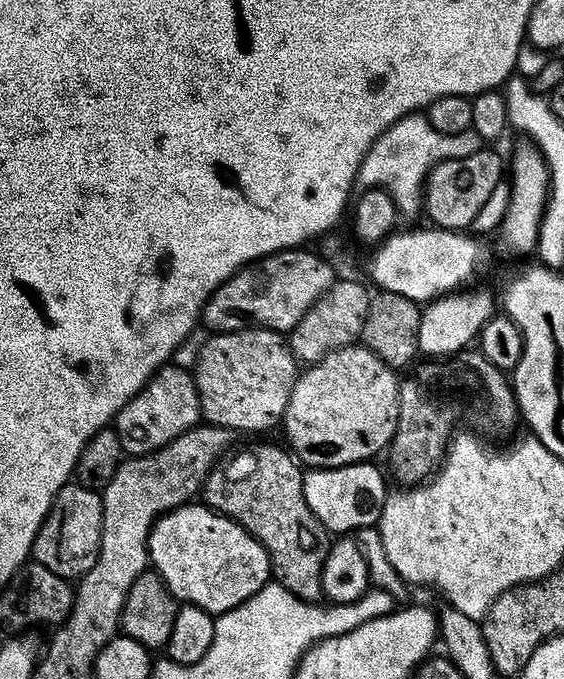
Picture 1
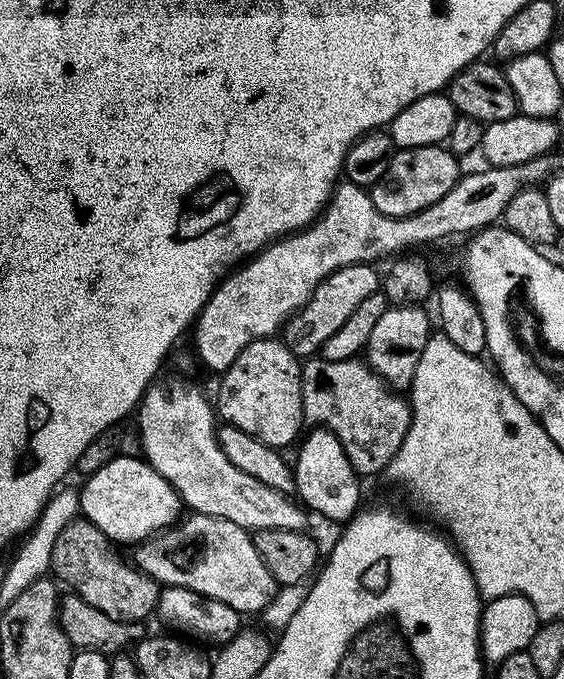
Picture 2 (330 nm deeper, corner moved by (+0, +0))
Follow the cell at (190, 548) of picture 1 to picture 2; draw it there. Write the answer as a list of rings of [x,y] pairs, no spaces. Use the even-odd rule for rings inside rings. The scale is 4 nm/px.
[[[139,455],[116,456],[83,483],[84,488],[79,489],[83,519],[98,526],[98,530],[117,545],[135,546],[165,528],[171,528],[181,519],[182,501],[174,486],[170,486],[170,482]]]

